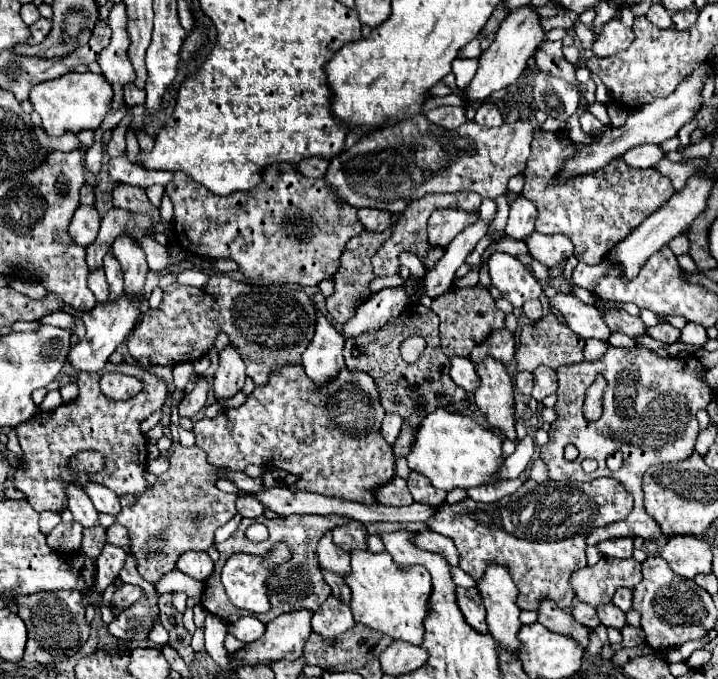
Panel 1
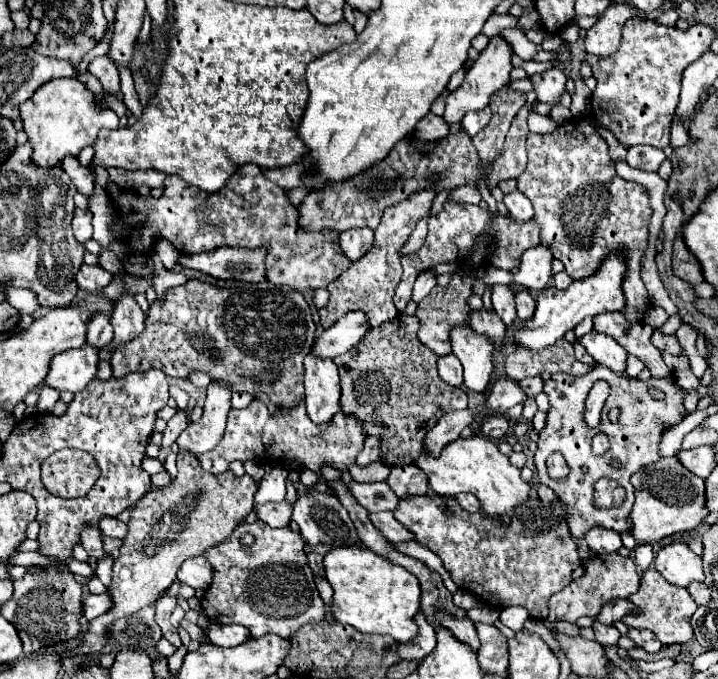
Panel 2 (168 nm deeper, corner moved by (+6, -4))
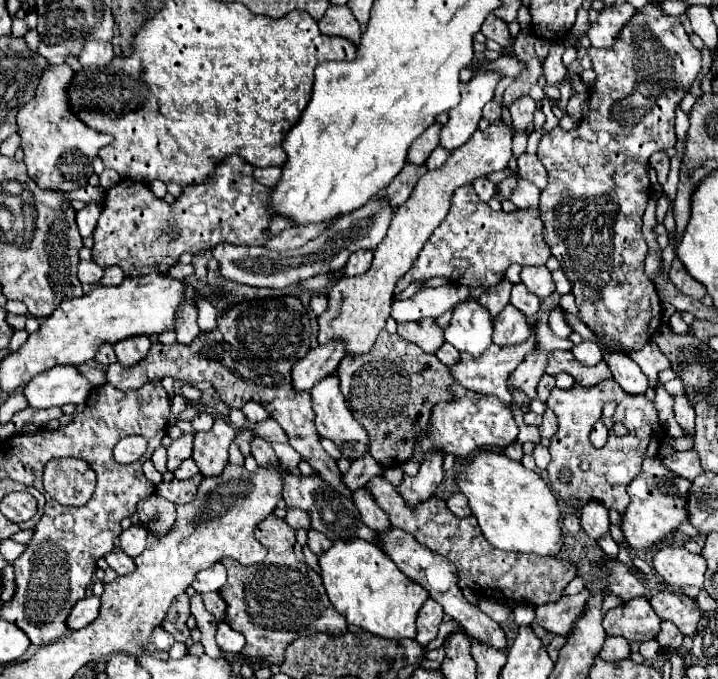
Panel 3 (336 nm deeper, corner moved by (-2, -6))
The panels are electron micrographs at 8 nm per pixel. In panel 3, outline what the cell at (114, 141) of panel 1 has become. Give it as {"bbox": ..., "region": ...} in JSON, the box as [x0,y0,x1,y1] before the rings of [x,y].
{"bbox":[99,169,121,190],"region":[[[105,169],[99,175],[99,184],[104,190],[109,190],[121,181],[121,176],[113,169]]]}

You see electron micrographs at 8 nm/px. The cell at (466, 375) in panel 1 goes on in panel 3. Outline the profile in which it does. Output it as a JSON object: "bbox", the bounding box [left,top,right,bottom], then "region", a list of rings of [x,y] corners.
{"bbox":[435,341,459,365],"region":[[[447,341],[443,343],[443,347],[439,347],[439,351],[435,351],[435,357],[443,363],[443,365],[453,365],[459,361],[459,351],[455,347],[451,347]]]}

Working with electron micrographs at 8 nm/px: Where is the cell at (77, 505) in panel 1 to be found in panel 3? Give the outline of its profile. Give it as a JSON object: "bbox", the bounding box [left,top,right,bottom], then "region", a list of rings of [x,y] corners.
{"bbox":[105,551,135,575],"region":[[[111,551],[111,553],[107,553],[107,555],[105,555],[105,561],[109,563],[111,569],[117,571],[117,575],[127,575],[127,573],[135,571],[133,559],[131,559],[129,555],[125,555],[123,551],[117,551],[117,553]]]}

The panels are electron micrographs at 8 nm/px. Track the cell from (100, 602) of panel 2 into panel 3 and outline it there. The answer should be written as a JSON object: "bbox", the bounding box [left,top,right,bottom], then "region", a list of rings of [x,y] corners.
{"bbox":[67,595,101,631],"region":[[[89,595],[89,597],[81,599],[71,609],[71,615],[67,617],[67,627],[71,627],[71,631],[83,629],[85,625],[89,625],[99,615],[99,607],[101,607],[101,601],[95,595]]]}

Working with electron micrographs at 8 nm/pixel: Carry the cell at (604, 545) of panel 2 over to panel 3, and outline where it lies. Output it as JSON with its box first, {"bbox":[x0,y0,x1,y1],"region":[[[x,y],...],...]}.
{"bbox":[579,501,609,539],"region":[[[591,501],[591,503],[587,503],[585,507],[581,507],[579,517],[581,517],[581,527],[583,527],[583,531],[585,531],[591,539],[599,539],[603,533],[609,531],[607,507],[603,507],[603,503],[599,503],[599,501]]]}

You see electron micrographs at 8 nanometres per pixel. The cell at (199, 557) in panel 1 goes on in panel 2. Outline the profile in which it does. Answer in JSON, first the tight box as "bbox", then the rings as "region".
{"bbox":[177,557,211,589],"region":[[[195,557],[195,559],[187,559],[179,571],[177,571],[177,579],[191,585],[191,587],[201,587],[207,589],[211,585],[211,565],[207,563],[205,557]]]}

